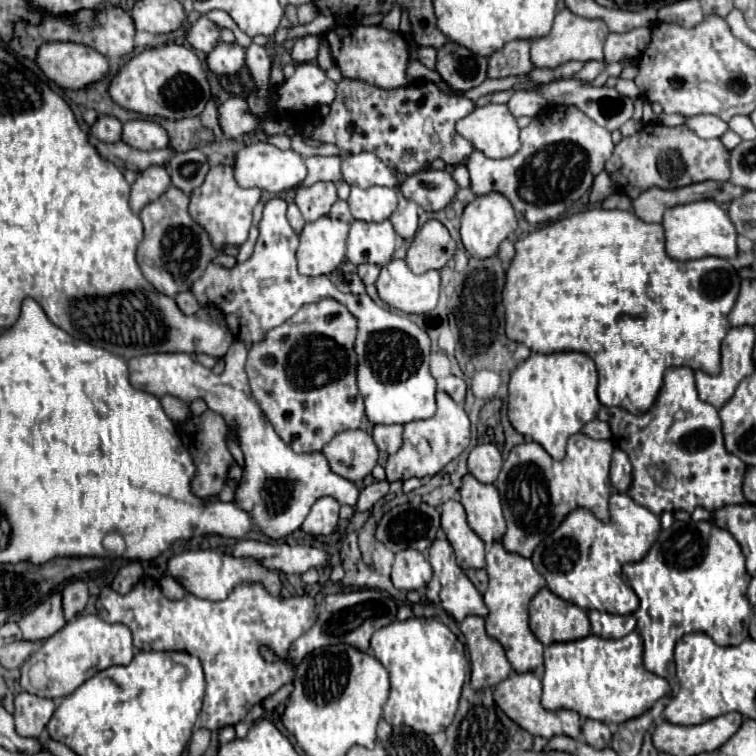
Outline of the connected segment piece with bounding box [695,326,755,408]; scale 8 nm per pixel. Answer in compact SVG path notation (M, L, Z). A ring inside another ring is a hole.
M741 326L741 328L731 328L729 334L725 336L721 344L721 372L717 376L705 374L705 372L695 372L697 380L697 392L703 402L713 404L715 408L721 408L735 392L737 384L755 372L753 364L753 344L755 344L755 330L751 326Z

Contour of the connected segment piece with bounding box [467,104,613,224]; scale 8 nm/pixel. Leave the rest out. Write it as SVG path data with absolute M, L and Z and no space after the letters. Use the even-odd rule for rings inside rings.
M549 106L521 130L521 148L515 156L495 160L473 150L467 160L471 172L471 190L477 196L499 192L511 206L525 216L529 224L555 222L573 202L591 190L593 178L605 168L613 152L611 132L599 128L575 106Z

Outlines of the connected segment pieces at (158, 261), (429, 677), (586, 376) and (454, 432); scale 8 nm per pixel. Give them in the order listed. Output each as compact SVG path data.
M171 186L159 200L147 204L143 210L141 210L141 220L143 220L143 226L145 226L145 238L143 242L139 244L137 248L137 262L139 262L139 268L143 272L143 276L165 296L177 296L179 292L185 292L193 286L195 280L199 280L207 268L207 264L219 254L219 250L211 244L211 238L209 234L191 218L189 210L189 196L179 192L179 188Z
M413 616L405 622L395 620L395 624L375 632L371 650L391 678L391 692L383 706L383 718L391 726L405 724L429 736L445 730L457 712L461 688L469 672L465 648L457 636L435 618Z
M583 352L531 354L511 374L509 420L519 434L541 444L553 460L565 456L569 436L577 434L587 422L591 422L599 408L595 362Z
M437 392L437 412L427 420L413 420L405 426L403 448L391 454L385 466L387 480L407 480L407 478L427 478L435 476L445 464L455 460L469 446L469 416L461 404L457 404L449 394Z

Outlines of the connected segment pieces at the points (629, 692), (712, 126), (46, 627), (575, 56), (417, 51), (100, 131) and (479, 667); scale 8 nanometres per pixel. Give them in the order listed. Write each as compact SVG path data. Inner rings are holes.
M631 632L619 640L605 640L595 634L589 634L581 640L559 642L559 644L547 646L545 648L545 670L543 670L541 684L543 684L543 696L541 696L543 708L575 710L583 718L601 720L605 724L621 724L623 720L631 720L631 716L641 716L655 704L655 700L663 698L669 692L669 682L665 678L645 670L643 640L637 632Z
M703 114L703 116L693 116L687 120L687 126L703 138L719 138L723 136L729 126L727 122L723 122L719 116L711 116L711 114Z
M53 592L45 602L41 602L33 612L19 620L23 640L45 640L65 626L61 592Z
M563 8L555 16L551 34L531 42L531 60L537 68L555 68L555 66L561 66L569 60L581 60L581 62L601 60L603 58L603 44L605 44L607 34L609 34L609 28L603 20L587 20L587 18L581 18L581 16L573 14L571 10Z
M411 48L411 58L421 60L429 70L435 70L435 62L437 62L437 50L435 48Z
M99 116L99 120L91 126L91 134L105 144L113 144L121 140L123 124L113 116Z
M467 616L461 622L461 632L467 640L471 658L471 686L475 690L491 688L513 672L503 646L487 634L485 618Z

